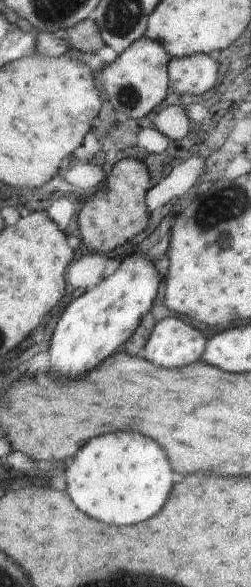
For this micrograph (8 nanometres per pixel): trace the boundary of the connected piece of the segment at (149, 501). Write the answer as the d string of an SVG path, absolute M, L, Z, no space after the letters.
M116 432L90 440L66 470L68 494L74 504L92 518L120 526L138 524L158 514L177 478L162 446L134 432Z

